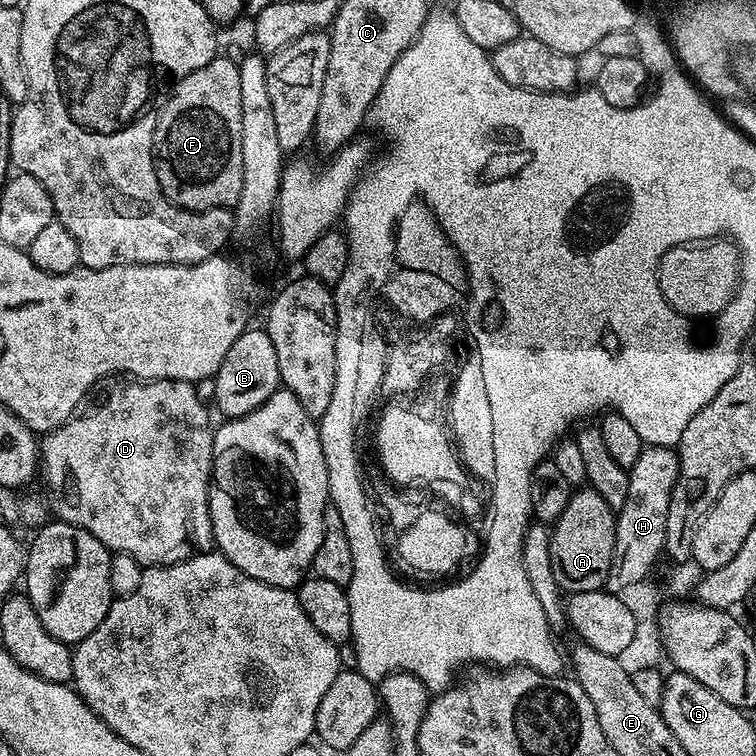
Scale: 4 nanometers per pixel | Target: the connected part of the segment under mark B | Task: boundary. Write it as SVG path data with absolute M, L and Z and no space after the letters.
M249 326L238 338L234 338L234 346L226 354L222 366L218 366L213 379L214 408L221 412L221 417L235 418L250 414L250 410L258 410L270 394L281 391L282 385L278 374L278 358L274 355L274 342L270 342L270 334L263 327Z

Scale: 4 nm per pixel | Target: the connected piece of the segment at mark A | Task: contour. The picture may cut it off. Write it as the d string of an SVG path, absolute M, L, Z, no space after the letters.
M590 486L573 491L570 502L566 502L566 510L562 510L562 514L550 528L550 562L554 566L554 578L560 589L568 594L599 592L607 585L610 562L614 558L615 533L616 512L610 506L606 506L606 498L602 498L602 494L598 494Z

